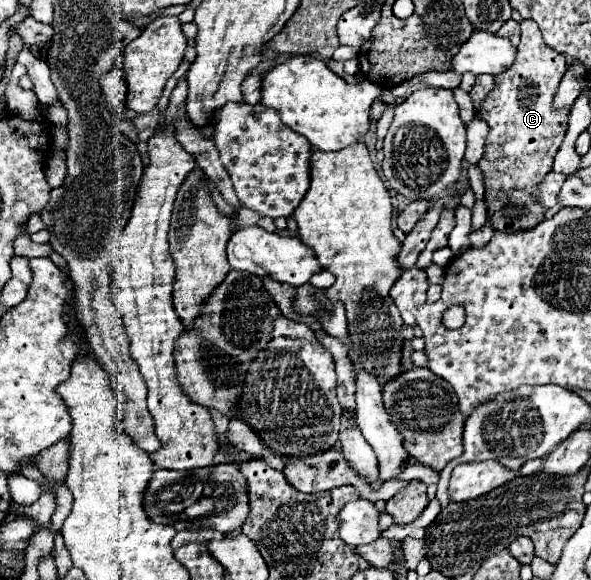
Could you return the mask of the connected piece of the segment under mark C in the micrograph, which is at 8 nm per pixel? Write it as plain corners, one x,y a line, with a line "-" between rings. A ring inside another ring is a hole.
523,19
517,59
509,71
495,75
495,87
479,111
479,117
491,127
479,167
485,177
489,223
497,231
525,231
543,221
545,209
535,203
531,191
551,171
553,155
557,153
567,129
569,109
555,111
551,107
553,95
565,71
565,57
545,45
533,19

